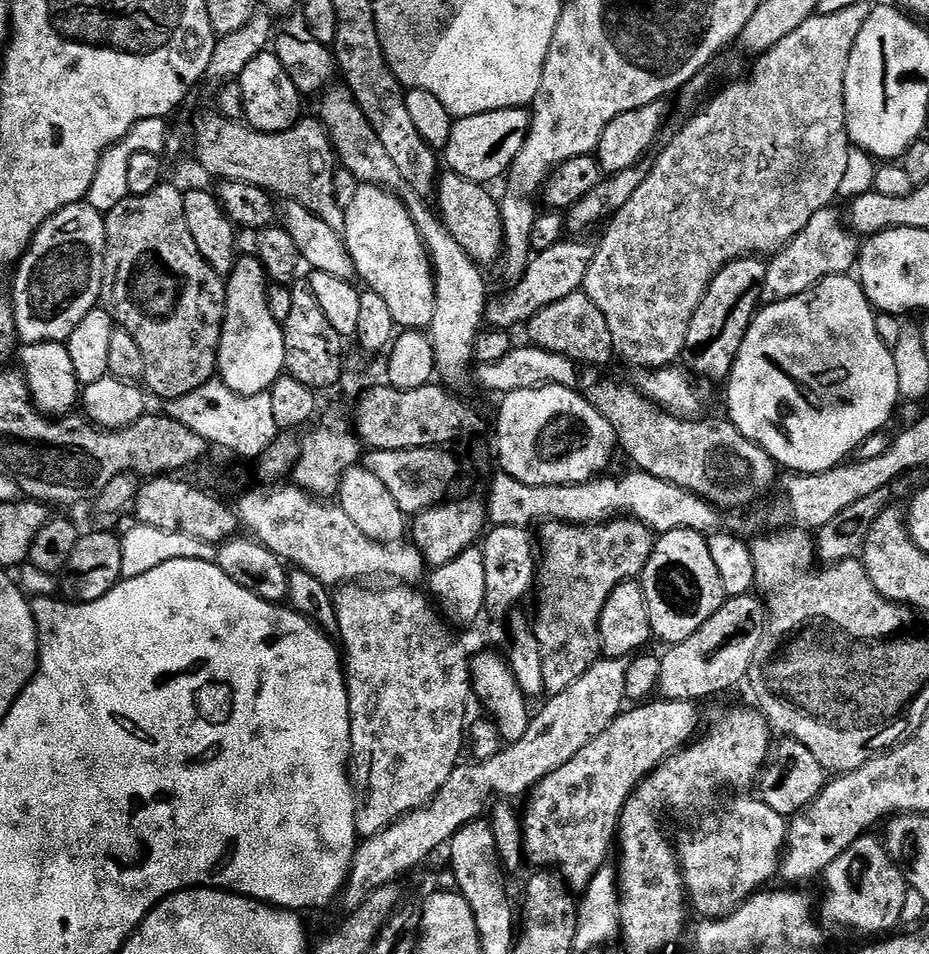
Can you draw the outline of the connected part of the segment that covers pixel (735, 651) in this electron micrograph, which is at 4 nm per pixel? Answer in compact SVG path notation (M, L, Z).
M749 594L746 596L733 596L725 599L724 604L714 614L714 618L710 618L710 622L706 622L701 626L693 636L688 638L686 642L681 644L673 644L667 649L668 653L663 653L660 665L662 666L662 674L660 675L660 687L658 689L659 695L666 700L690 700L693 702L701 702L707 696L716 696L719 692L728 692L735 684L745 683L749 670L752 668L753 662L756 660L756 655L764 642L764 633L768 622L768 609L761 597L756 594Z

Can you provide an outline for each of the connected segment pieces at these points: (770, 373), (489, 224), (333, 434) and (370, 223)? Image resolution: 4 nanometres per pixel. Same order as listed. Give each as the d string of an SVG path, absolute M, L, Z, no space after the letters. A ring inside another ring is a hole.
M831 276L825 280L819 280L814 287L808 288L802 294L794 298L786 298L786 302L777 304L764 304L752 319L750 330L742 342L742 346L736 355L736 361L732 367L732 374L726 381L728 387L728 412L727 419L741 432L750 442L754 442L766 454L776 459L781 469L792 474L803 474L806 476L826 472L831 468L839 468L841 464L849 459L848 456L855 453L872 436L883 433L884 428L892 420L896 412L896 404L901 403L900 391L898 390L898 366L894 366L894 354L878 338L878 326L876 325L876 312L872 303L866 298L864 287L860 285L859 279L847 276Z
M445 171L439 177L435 199L440 199L440 216L445 226L454 234L454 238L466 254L481 266L487 266L501 259L504 250L504 223L500 217L500 205L497 197L488 193L483 184L470 182L470 178L462 178L458 174Z
M328 412L322 416L319 417L320 425L318 420L315 427L308 430L313 432L305 431L304 440L299 441L300 458L294 469L294 484L314 497L336 498L339 497L344 475L361 463L362 445L349 417L347 420L340 412Z
M360 184L355 201L344 210L344 244L356 267L356 276L364 279L363 287L367 291L379 294L386 301L390 314L394 317L397 329L428 330L434 322L434 304L436 302L436 274L432 271L432 258L429 256L414 218L410 218L408 208L397 193L377 184Z

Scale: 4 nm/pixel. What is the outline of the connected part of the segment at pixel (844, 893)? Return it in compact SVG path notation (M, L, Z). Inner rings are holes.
M872 834L860 837L858 842L854 842L854 846L850 846L850 850L843 852L824 871L822 877L824 901L821 904L819 901L818 904L818 916L825 925L832 923L841 924L844 928L853 928L856 932L865 932L866 935L872 936L868 938L876 938L881 934L891 933L893 931L891 928L896 923L901 923L904 907L910 902L910 889L901 865L893 860L883 843L877 837L875 840L874 837L875 835Z

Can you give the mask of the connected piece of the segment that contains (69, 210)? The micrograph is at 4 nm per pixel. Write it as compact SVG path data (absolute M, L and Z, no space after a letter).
M91 203L71 204L36 231L28 251L18 261L16 285L10 295L16 335L25 345L66 342L78 324L100 304L106 254L104 217L105 213Z

